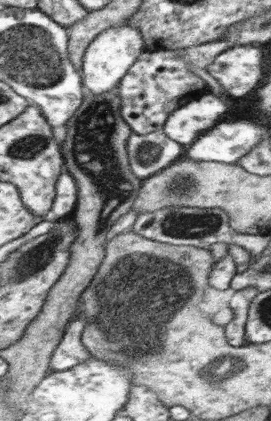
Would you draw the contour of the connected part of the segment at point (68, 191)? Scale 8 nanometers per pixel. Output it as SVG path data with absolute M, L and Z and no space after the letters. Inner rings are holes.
M69 171L61 175L55 189L57 189L57 197L55 197L51 213L47 215L47 223L59 223L67 219L69 215L77 211L77 205L79 205L79 185Z

